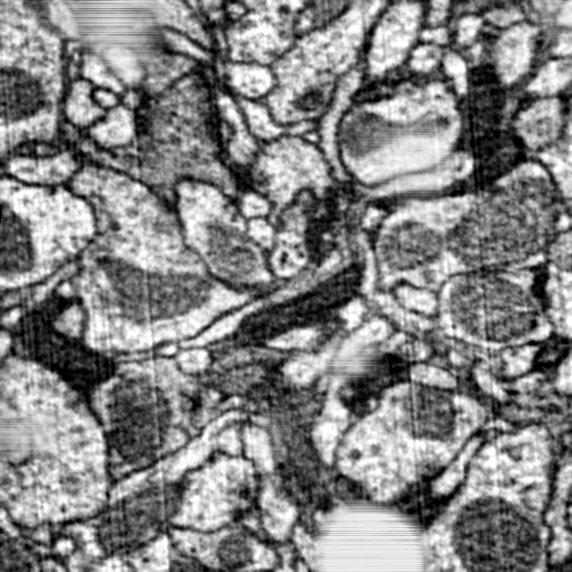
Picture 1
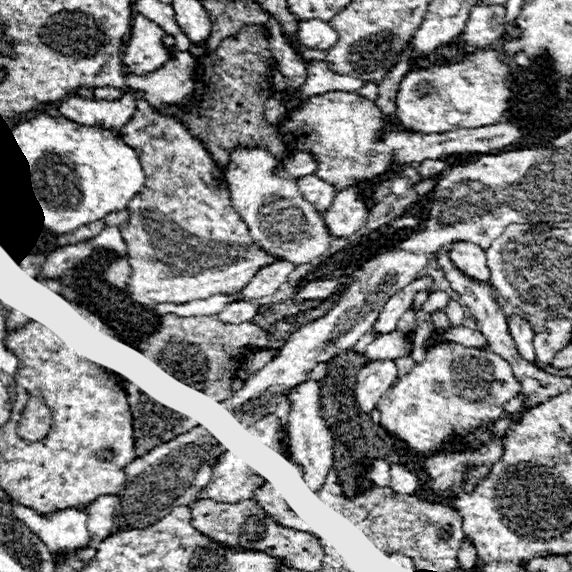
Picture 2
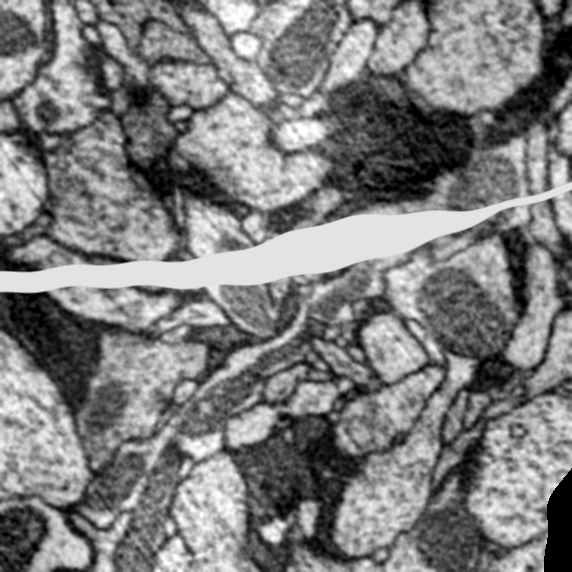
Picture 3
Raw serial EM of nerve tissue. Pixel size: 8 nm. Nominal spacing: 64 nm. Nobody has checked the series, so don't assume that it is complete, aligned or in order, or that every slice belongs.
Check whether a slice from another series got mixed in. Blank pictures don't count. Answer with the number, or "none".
none

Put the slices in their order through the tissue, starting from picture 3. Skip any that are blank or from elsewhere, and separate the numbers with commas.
3, 2, 1

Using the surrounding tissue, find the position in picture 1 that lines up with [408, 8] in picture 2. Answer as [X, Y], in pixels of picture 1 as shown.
[347, 49]

